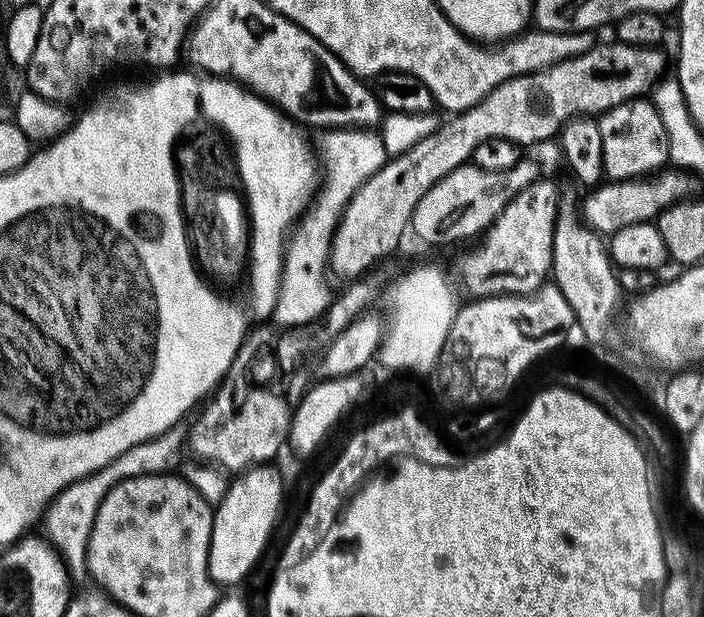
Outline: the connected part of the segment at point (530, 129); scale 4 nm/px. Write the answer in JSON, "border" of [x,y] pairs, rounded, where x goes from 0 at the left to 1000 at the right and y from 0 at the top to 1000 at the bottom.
{"border":[[[848,68],[838,81],[820,91],[807,91],[798,100],[784,104],[753,120],[741,120],[713,133],[685,165],[668,172],[661,182],[649,182],[641,191],[632,193],[625,207],[609,217],[574,248],[547,258],[545,267],[526,287],[517,300],[500,318],[489,335],[483,365],[472,382],[472,405],[466,413],[466,433],[473,449],[484,447],[489,457],[499,457],[521,442],[538,421],[545,421],[568,395],[574,374],[581,374],[585,348],[605,308],[616,301],[634,282],[646,272],[666,264],[672,258],[680,233],[692,225],[719,225],[727,233],[767,233],[771,227],[794,222],[795,209],[808,194],[820,191],[847,191],[852,183],[866,178],[891,162],[915,159],[938,135],[945,122],[943,109],[950,109],[952,97],[942,91],[938,78],[908,78],[889,75],[879,68],[858,71]]]}

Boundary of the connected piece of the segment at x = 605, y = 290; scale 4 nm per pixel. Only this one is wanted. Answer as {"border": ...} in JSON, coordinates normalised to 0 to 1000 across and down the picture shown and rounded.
{"border":[[[807,314],[797,316],[790,339],[781,447],[793,470],[798,470],[798,486],[810,489],[818,519],[827,522],[835,545],[847,551],[859,546],[872,519],[869,509],[884,481],[876,436],[859,391],[857,395],[852,389],[857,389],[854,378],[830,361],[821,324]]]}

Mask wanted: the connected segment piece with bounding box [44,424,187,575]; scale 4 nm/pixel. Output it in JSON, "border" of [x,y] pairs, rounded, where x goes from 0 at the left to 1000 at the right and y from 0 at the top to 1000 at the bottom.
{"border":[[[254,687],[239,694],[230,705],[176,731],[166,744],[159,746],[125,773],[98,784],[74,810],[63,835],[63,854],[65,853],[67,859],[64,864],[104,932],[114,929],[118,932],[124,925],[128,859],[132,856],[134,840],[138,836],[139,820],[143,817],[145,807],[166,781],[182,773],[226,770],[243,763],[246,760],[243,755],[256,729],[260,731],[264,715],[266,692],[263,689]]]}

